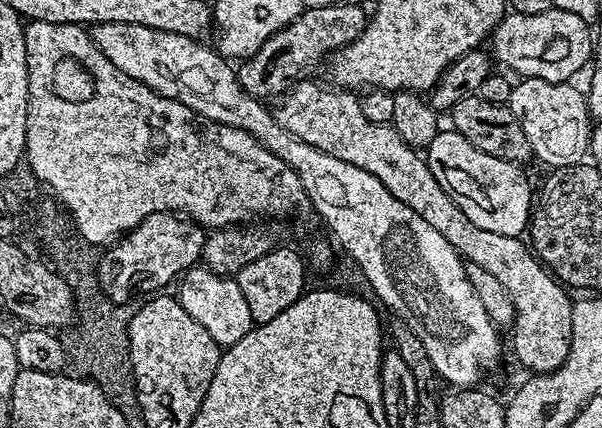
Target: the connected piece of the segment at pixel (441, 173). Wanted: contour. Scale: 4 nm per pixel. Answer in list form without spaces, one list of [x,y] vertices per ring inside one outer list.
[[[452,128],[438,129],[423,157],[435,180],[439,180],[441,186],[451,191],[453,199],[459,208],[463,208],[471,224],[487,228],[487,232],[499,232],[499,236],[521,238],[526,233],[535,194],[525,186],[509,186],[510,163],[475,148],[467,136]]]

